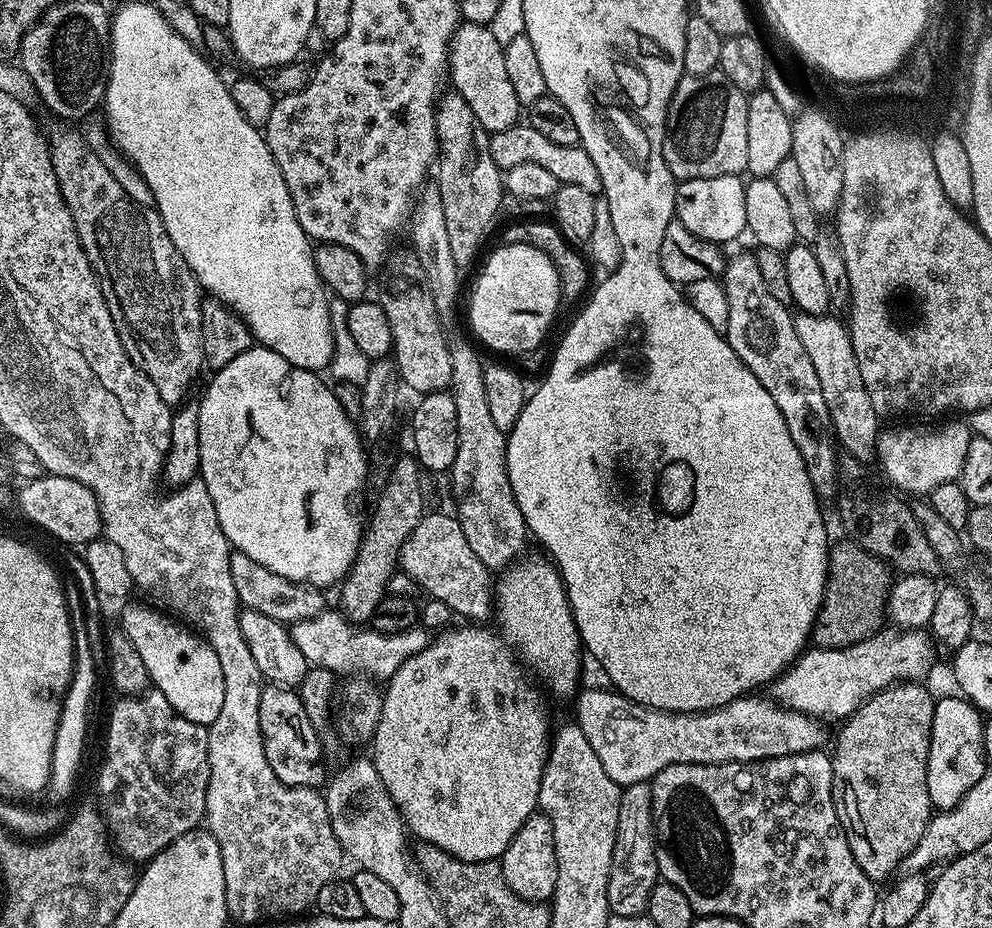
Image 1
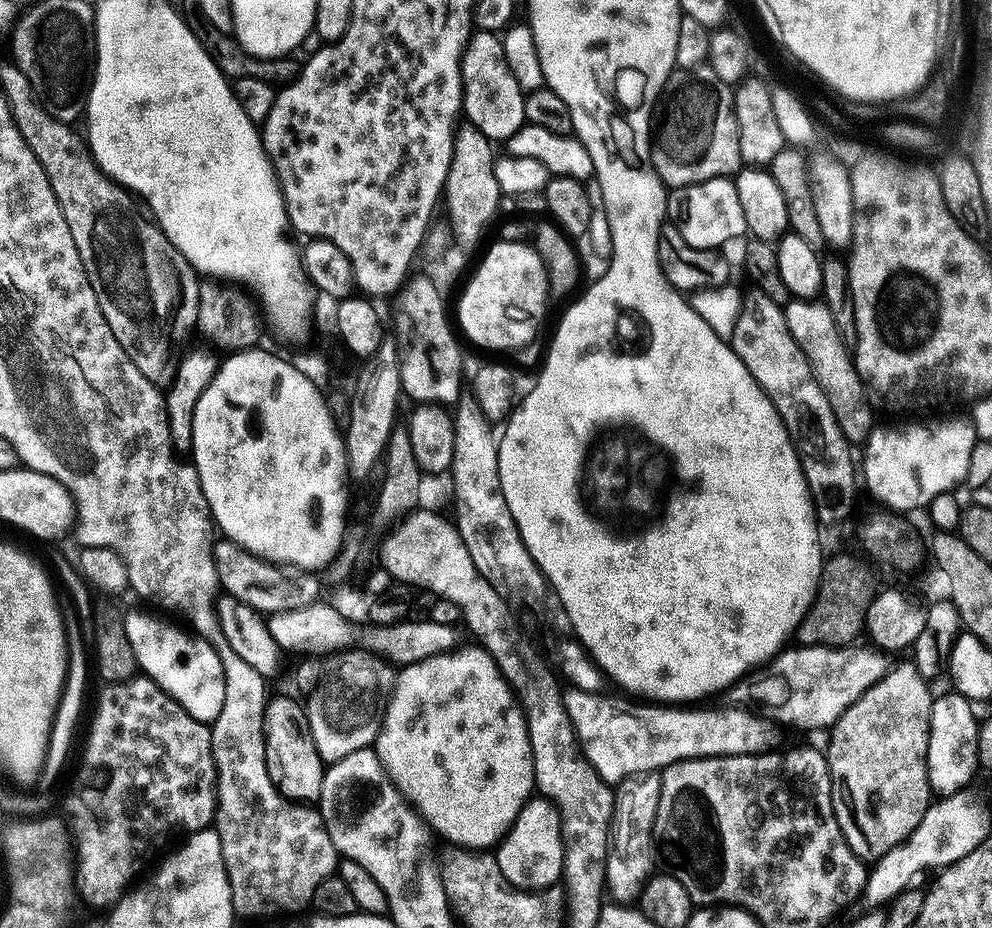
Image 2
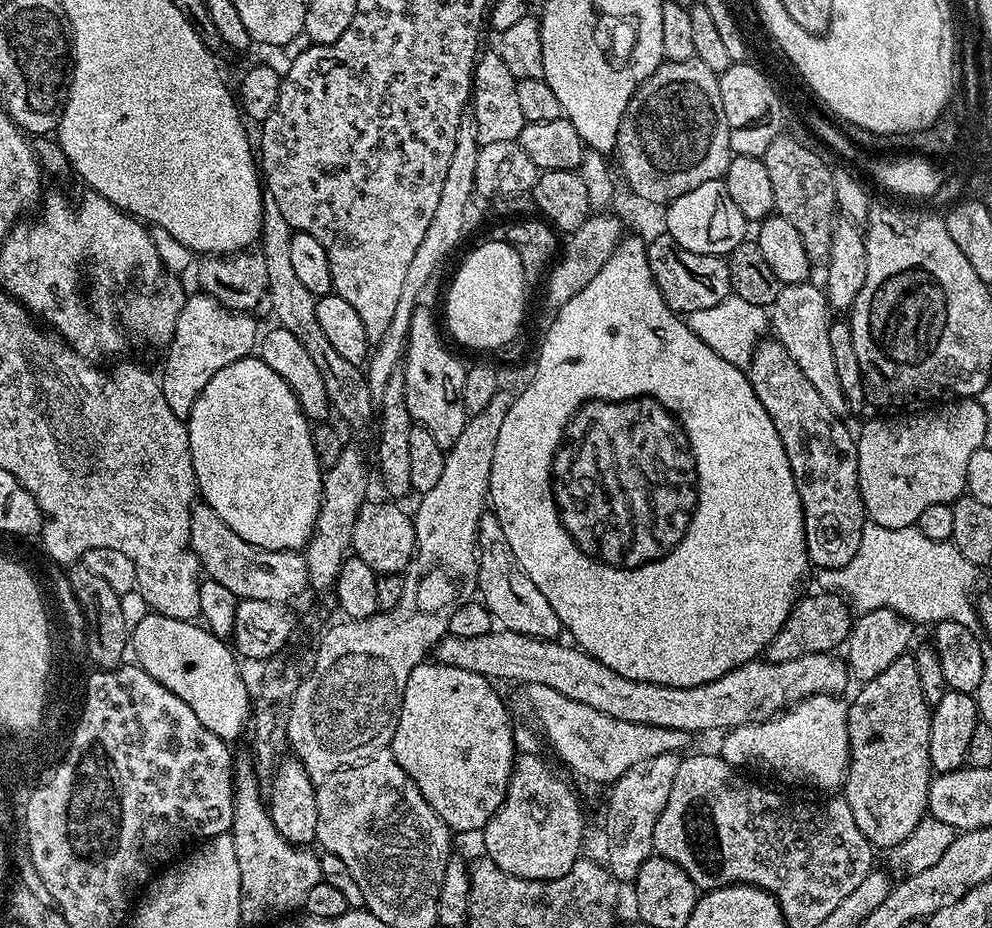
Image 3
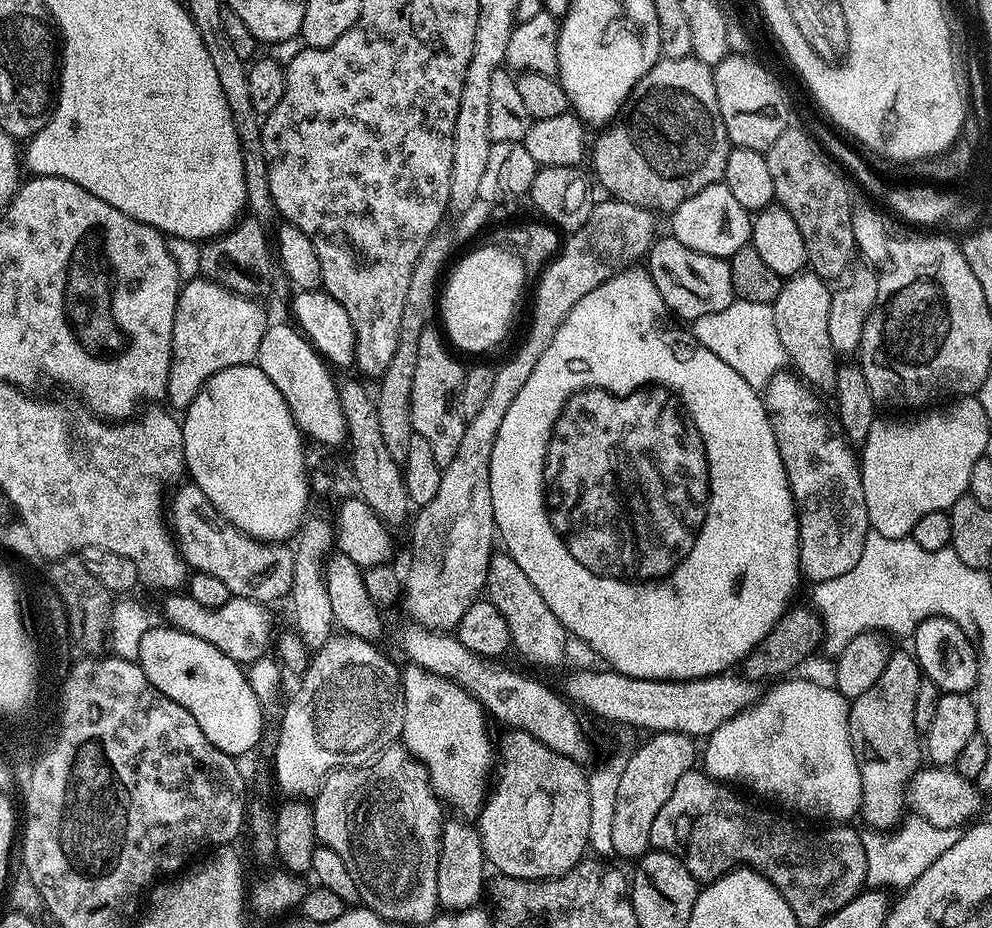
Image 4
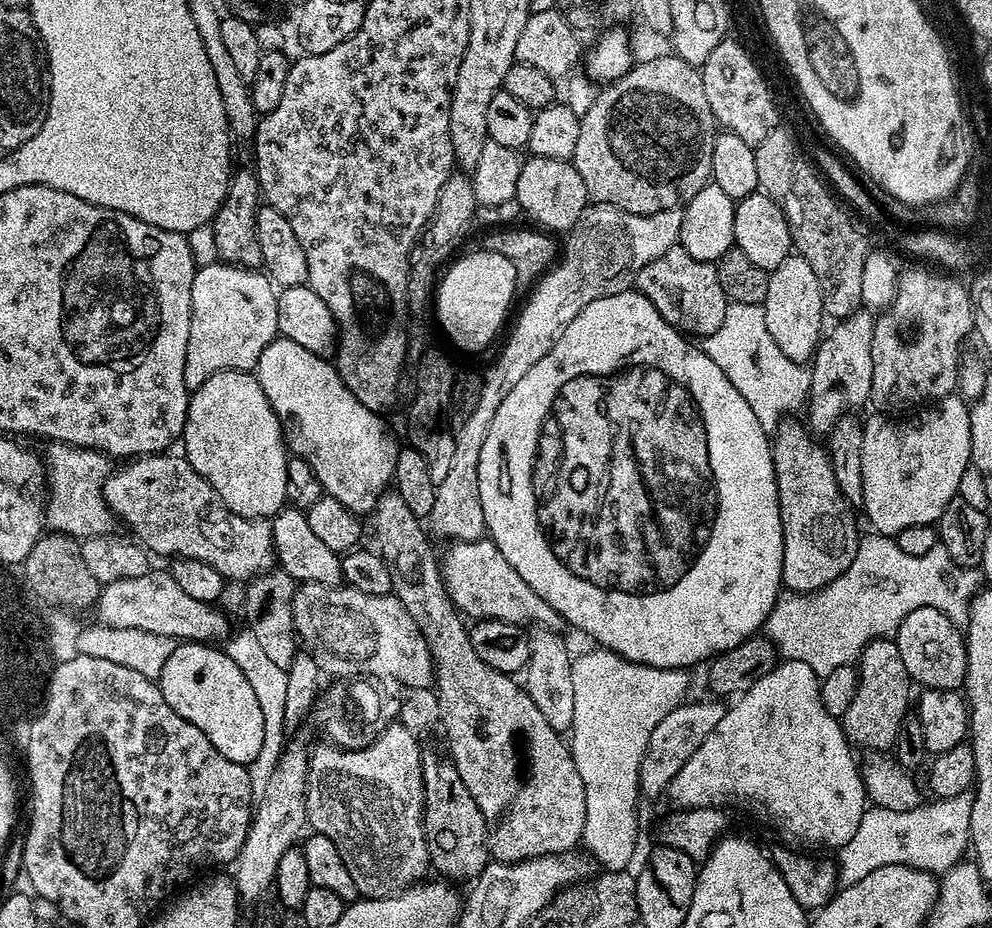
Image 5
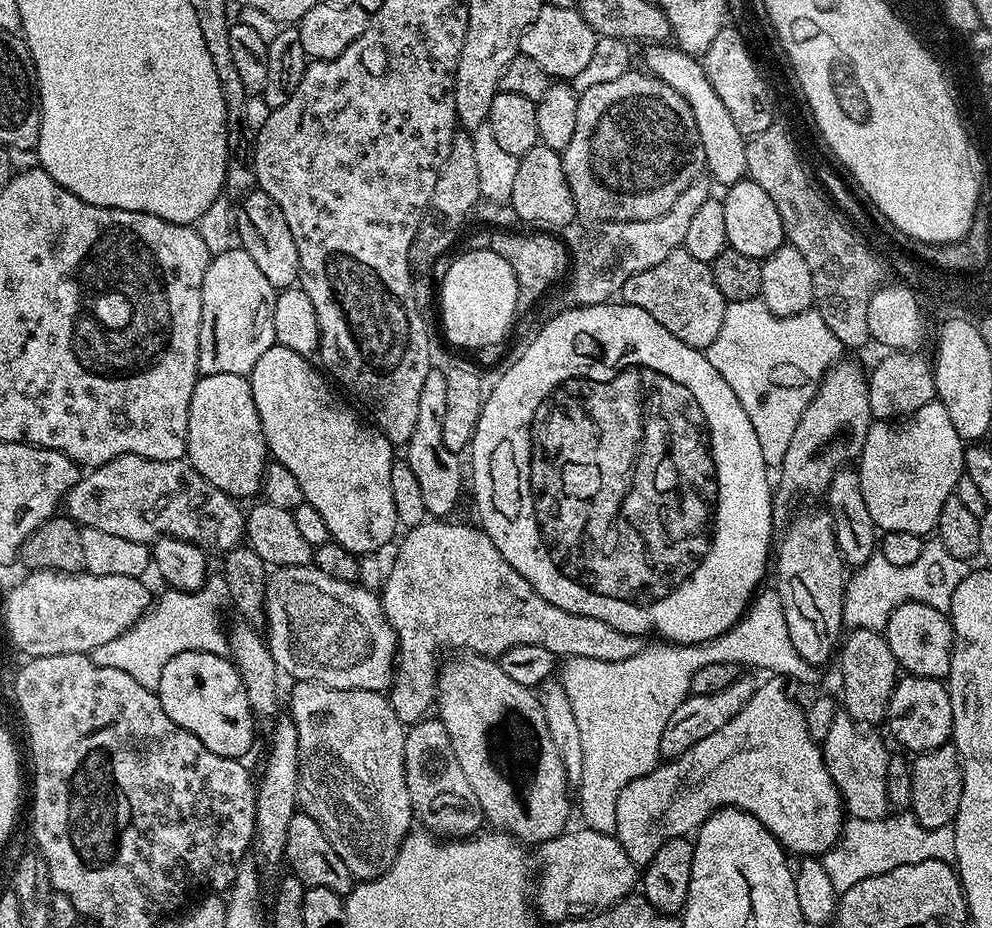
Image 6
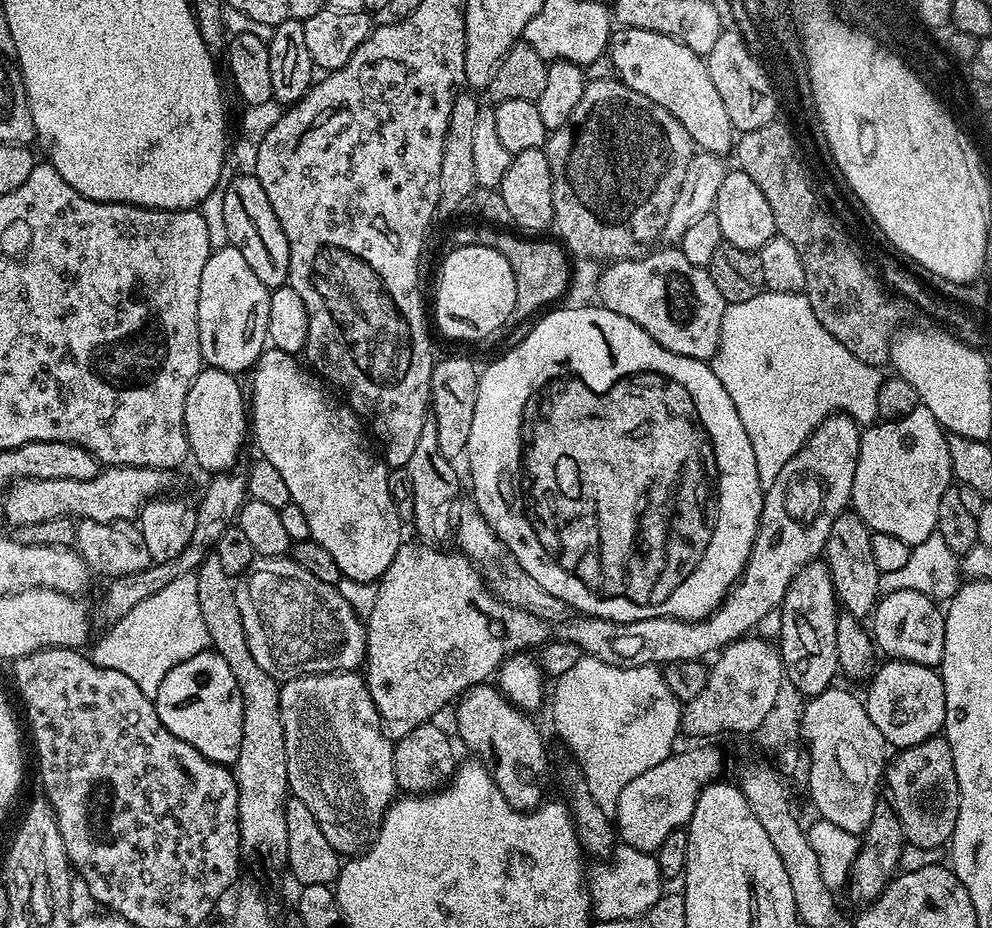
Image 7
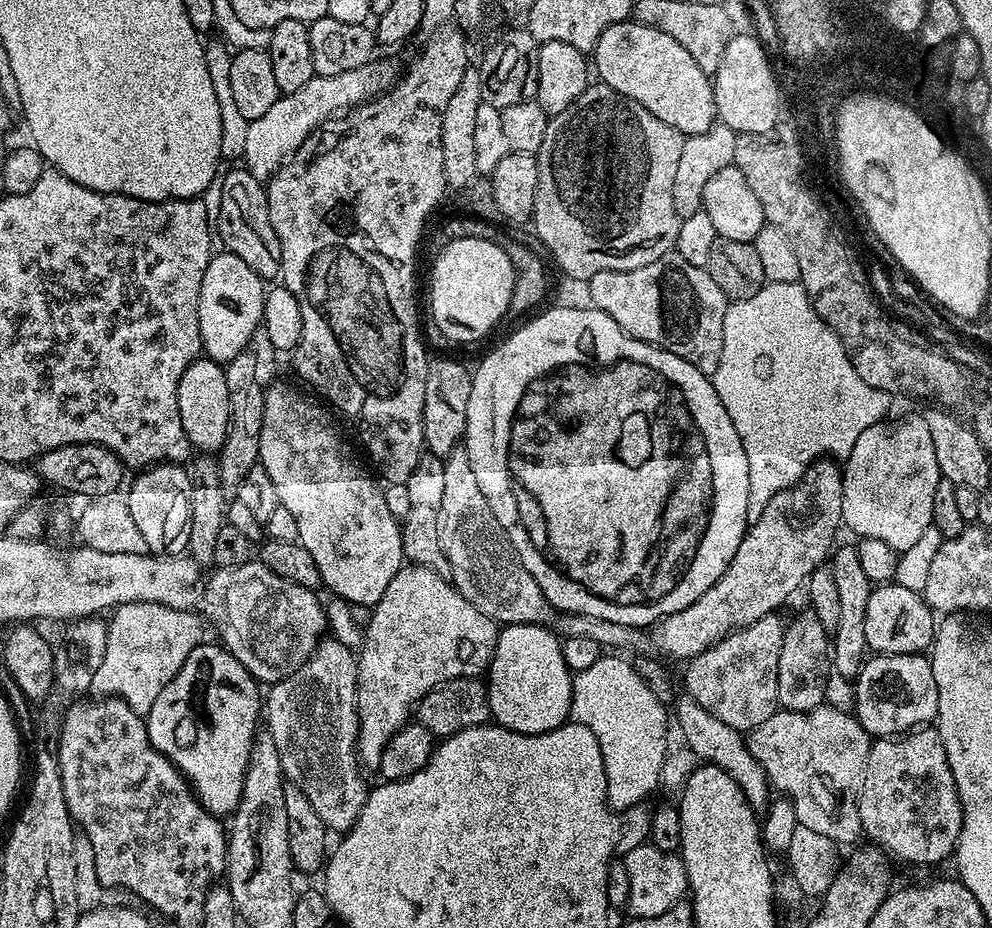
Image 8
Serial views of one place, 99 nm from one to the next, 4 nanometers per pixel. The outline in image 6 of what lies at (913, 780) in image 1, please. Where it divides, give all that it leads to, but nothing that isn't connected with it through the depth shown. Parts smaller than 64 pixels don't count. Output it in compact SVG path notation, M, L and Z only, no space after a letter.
M874 628L851 629L839 645L838 660L839 656L840 684L844 687L843 711L857 722L876 726L888 715L888 699L898 679L898 665L888 645L887 635Z

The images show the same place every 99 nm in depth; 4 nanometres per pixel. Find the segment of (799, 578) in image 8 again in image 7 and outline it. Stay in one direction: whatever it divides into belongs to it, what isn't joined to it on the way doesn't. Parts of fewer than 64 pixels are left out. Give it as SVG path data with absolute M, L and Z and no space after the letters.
M843 414L827 416L810 434L802 450L798 450L798 454L794 454L794 458L790 458L790 462L782 466L778 478L774 478L774 482L764 493L760 525L756 527L756 537L752 543L750 558L746 562L744 573L732 585L720 606L705 620L675 620L669 616L663 616L662 618L642 618L634 622L618 622L580 614L574 617L576 618L574 620L563 621L565 624L558 632L559 639L574 642L574 646L578 646L583 655L598 658L603 664L619 668L633 668L647 664L657 666L678 664L681 660L704 660L719 653L726 645L751 633L748 631L751 628L753 631L762 618L766 618L766 614L779 609L794 574L798 574L802 566L806 566L823 553L826 542L830 538L830 526L834 526L834 522L841 513L849 507L854 486L854 470L858 462L861 431L861 425L850 416Z

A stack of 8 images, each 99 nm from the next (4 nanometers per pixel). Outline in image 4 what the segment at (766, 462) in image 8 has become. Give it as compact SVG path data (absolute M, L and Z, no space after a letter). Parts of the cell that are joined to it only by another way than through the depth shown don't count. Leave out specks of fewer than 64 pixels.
M733 299L726 310L718 310L718 314L706 314L691 321L690 331L697 342L710 350L710 354L718 354L726 366L738 370L738 374L742 374L742 378L746 378L746 382L757 390L767 388L768 383L778 373L785 371L789 363L786 350L778 338L778 326L774 326L770 304Z

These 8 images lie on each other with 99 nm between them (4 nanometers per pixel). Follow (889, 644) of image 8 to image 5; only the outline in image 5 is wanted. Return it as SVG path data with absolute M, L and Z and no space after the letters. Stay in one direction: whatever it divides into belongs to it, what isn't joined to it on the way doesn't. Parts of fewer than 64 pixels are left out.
M923 608L906 614L902 626L898 626L895 637L902 666L906 666L909 676L917 685L925 689L959 689L964 683L968 665L968 646L963 631L942 614L942 610Z

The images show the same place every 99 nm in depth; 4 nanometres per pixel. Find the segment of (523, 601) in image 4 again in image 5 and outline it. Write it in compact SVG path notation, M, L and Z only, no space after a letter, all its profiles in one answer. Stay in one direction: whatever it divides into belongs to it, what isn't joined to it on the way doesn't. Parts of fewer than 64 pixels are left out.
M537 627L528 636L531 657L522 672L521 687L531 701L541 711L542 716L549 722L552 729L561 734L567 733L574 718L574 678L572 670L572 653L555 629Z

